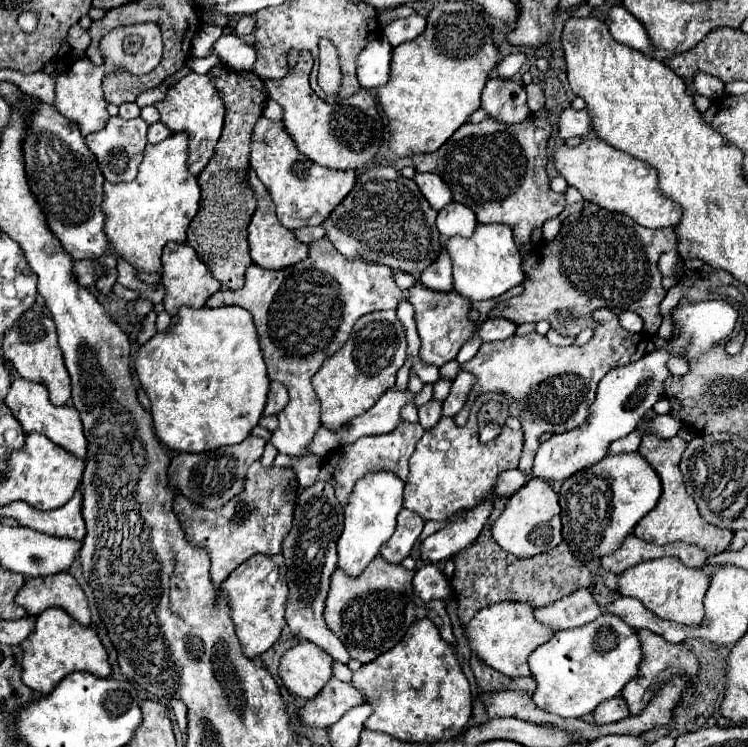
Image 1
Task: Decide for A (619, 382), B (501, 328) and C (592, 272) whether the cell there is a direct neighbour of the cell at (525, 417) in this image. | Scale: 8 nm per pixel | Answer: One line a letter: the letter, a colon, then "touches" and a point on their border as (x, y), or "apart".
A: touches (595, 394)
B: touches (498, 340)
C: touches (598, 308)

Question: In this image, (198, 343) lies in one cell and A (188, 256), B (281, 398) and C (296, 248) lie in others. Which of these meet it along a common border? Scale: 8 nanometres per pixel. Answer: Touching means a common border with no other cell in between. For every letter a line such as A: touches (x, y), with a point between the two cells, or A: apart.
A: touches (188, 306)
B: touches (266, 397)
C: apart

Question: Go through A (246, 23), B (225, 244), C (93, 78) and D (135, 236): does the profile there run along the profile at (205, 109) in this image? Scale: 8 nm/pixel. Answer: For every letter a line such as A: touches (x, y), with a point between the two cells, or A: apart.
A: apart
B: touches (222, 125)
C: apart
D: touches (187, 151)

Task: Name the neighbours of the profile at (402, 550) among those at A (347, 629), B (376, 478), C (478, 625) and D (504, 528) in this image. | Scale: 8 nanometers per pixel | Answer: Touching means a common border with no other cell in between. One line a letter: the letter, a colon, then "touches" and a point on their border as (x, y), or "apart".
A: touches (387, 560)
B: touches (392, 533)
C: apart
D: apart

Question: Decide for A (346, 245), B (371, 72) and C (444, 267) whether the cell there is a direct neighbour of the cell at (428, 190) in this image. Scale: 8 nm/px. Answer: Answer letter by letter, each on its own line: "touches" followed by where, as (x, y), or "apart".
A: touches (423, 196)
B: apart
C: apart

